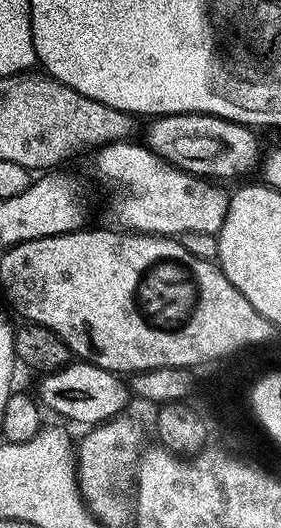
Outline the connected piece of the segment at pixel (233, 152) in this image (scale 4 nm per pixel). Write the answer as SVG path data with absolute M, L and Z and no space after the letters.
M160 115L149 120L145 146L155 151L159 160L188 171L191 175L209 177L214 181L226 181L236 175L242 175L259 166L258 139L242 121L229 123L225 117L217 115Z

